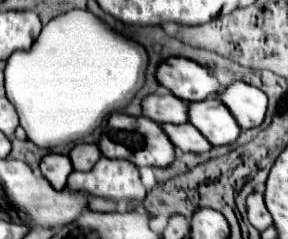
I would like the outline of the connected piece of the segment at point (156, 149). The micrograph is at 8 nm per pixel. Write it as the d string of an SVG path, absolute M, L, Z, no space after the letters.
M120 112L110 114L106 126L102 128L98 146L106 158L124 158L124 160L134 162L138 168L168 166L174 160L174 146L168 140L168 136L162 132L162 128L156 122L152 122L150 118L144 118L144 116L128 116L128 114L120 114Z

